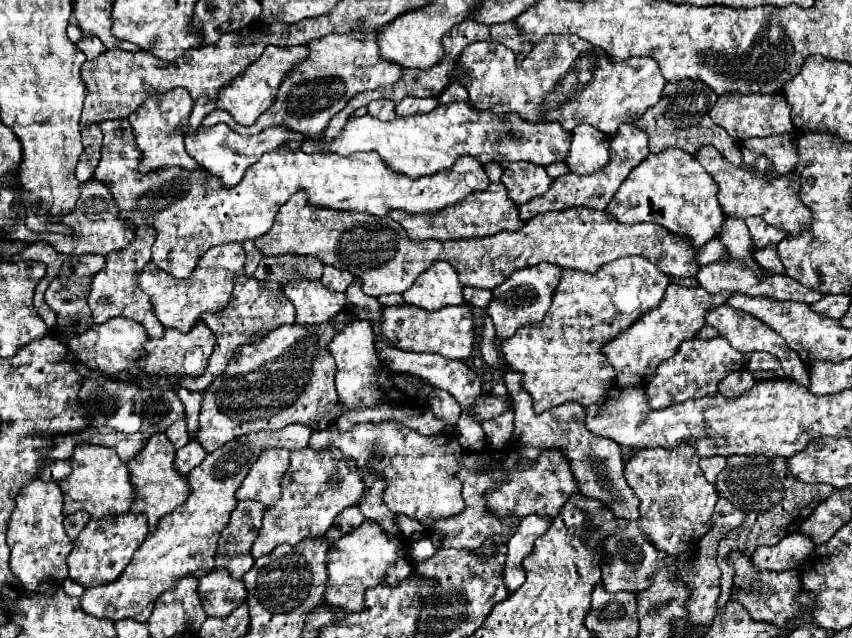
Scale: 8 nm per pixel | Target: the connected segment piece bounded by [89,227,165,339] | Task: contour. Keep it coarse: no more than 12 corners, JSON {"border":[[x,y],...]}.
{"border":[[155,229],[107,255],[89,293],[95,323],[139,321],[163,337],[139,271],[151,261]]}

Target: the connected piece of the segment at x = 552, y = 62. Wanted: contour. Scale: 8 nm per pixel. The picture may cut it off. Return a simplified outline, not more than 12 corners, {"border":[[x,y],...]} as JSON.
{"border":[[577,35],[523,61],[471,43],[479,111],[607,135],[659,103],[655,59],[611,63]]}

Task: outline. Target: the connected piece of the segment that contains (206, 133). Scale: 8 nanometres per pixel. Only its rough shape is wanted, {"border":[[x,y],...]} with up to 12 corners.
{"border":[[225,123],[185,135],[185,149],[225,187],[277,149],[289,129],[241,137]]}

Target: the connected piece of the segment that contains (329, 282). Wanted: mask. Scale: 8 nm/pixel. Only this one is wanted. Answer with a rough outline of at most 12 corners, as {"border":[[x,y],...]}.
{"border":[[325,267],[321,283],[329,291],[345,291],[353,283],[349,271]]}

